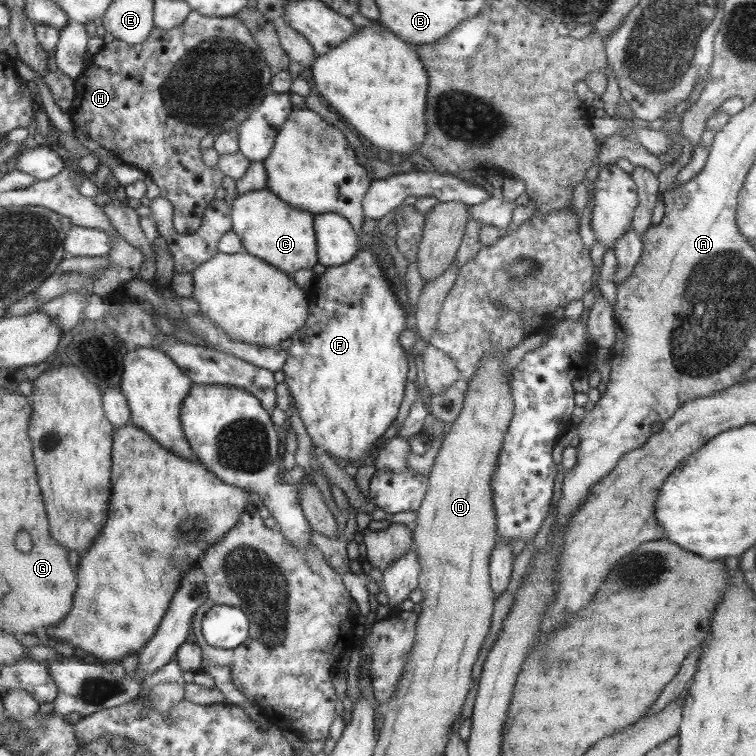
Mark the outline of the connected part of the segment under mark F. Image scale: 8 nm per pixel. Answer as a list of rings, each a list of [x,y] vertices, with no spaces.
[[[367,247],[359,250],[351,262],[326,267],[325,273],[314,276],[308,288],[308,316],[304,325],[289,338],[291,346],[285,351],[287,361],[281,370],[312,446],[323,449],[340,462],[347,462],[343,468],[351,472],[391,426],[403,400],[407,362],[397,334],[405,328],[405,318],[385,284],[377,260],[367,252]]]

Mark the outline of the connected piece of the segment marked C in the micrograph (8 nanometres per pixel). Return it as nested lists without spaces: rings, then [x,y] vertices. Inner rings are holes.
[[[264,188],[236,195],[232,208],[232,231],[238,236],[243,252],[260,258],[285,274],[301,268],[311,269],[315,260],[316,234],[313,234],[314,215],[297,210]]]

